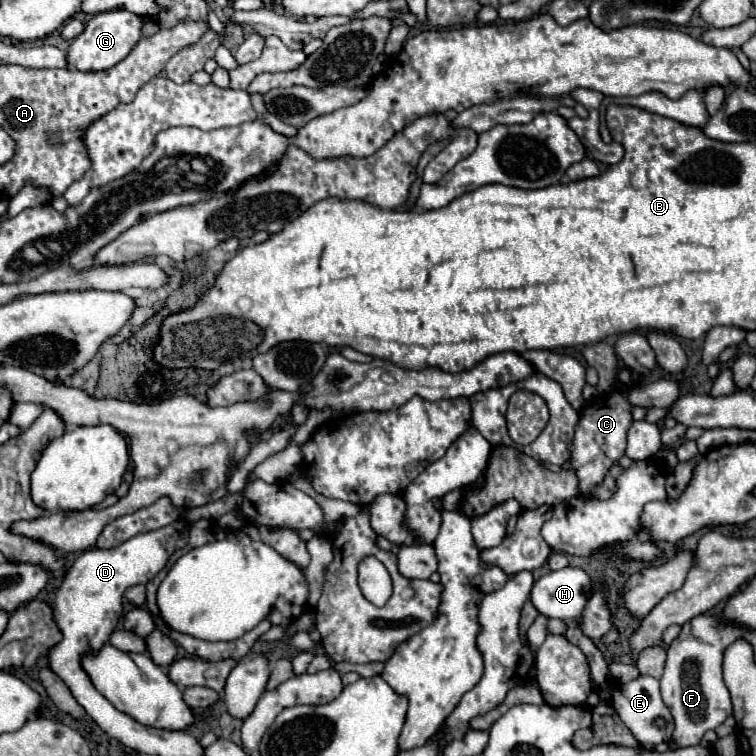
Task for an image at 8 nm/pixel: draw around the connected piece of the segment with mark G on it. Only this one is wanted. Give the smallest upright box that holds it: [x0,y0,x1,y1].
[67,9,145,71]

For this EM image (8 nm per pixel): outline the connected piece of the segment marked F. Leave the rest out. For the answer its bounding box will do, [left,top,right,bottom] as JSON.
[653,615,739,751]

